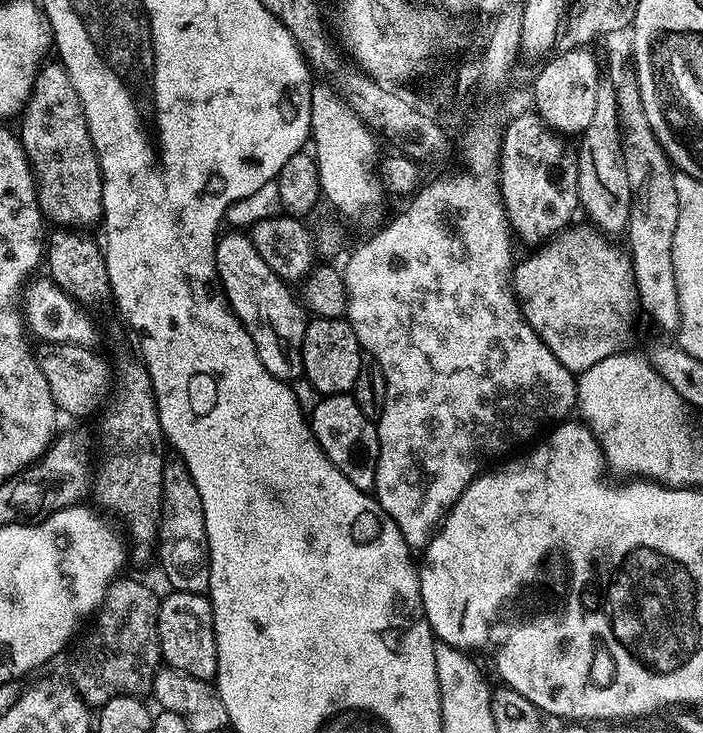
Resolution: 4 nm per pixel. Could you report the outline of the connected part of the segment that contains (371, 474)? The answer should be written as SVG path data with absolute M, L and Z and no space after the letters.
M355 395L325 396L317 404L317 408L310 412L310 427L316 435L318 446L334 462L358 490L371 493L376 487L376 463L380 453L380 435L376 432L373 420L366 418L358 406Z

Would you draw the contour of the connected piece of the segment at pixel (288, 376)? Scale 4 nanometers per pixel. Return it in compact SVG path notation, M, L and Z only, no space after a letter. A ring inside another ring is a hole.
M228 230L216 242L216 274L219 287L232 307L232 313L242 322L262 358L262 366L274 378L291 382L303 377L302 342L308 325L306 308L292 297L287 283L262 262L262 254L254 250L251 235L240 230ZM244 234L244 236L243 236ZM305 312L305 316L304 316Z

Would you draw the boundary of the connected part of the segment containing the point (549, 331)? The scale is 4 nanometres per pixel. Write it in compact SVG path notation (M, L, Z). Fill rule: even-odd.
M576 227L537 247L533 256L519 261L510 273L512 294L525 322L573 374L590 370L594 362L621 351L632 315L638 312L629 253L607 244L595 227Z

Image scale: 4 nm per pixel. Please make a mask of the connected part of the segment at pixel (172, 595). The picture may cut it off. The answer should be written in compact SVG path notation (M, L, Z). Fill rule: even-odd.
M169 591L158 610L158 642L163 663L167 667L209 682L216 679L216 635L212 617L212 601L204 594Z

